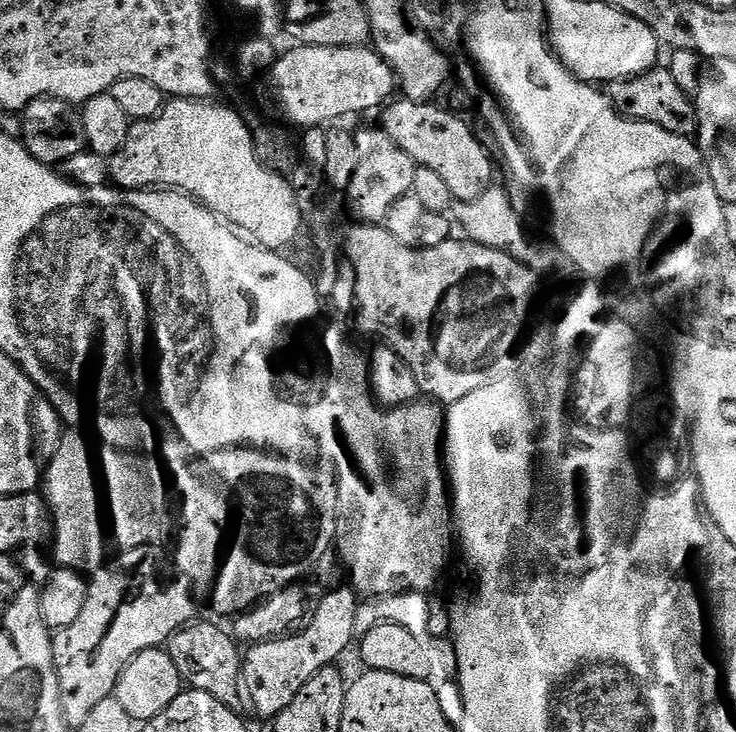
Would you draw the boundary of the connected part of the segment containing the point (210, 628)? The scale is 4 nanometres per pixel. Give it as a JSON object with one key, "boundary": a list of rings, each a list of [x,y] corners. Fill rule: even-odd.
{"boundary":[[[208,620],[185,624],[169,638],[166,651],[189,689],[210,694],[227,708],[236,710],[241,707],[240,696],[242,700],[242,648],[225,629],[224,632]]]}

